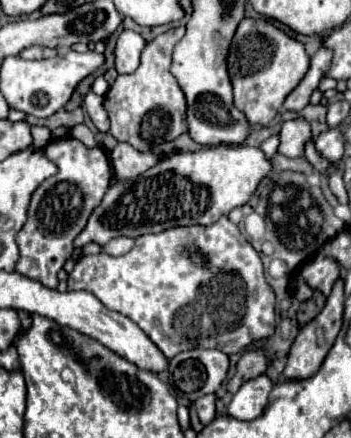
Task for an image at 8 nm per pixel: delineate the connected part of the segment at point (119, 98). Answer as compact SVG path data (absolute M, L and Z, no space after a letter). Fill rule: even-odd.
M185 28L167 30L147 42L141 54L141 66L127 76L117 76L105 94L105 110L111 120L111 134L119 142L131 144L139 152L149 152L163 142L171 142L187 132L187 102L175 76L171 76L171 52L183 38Z

